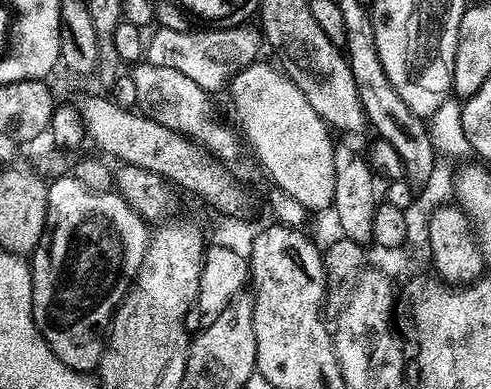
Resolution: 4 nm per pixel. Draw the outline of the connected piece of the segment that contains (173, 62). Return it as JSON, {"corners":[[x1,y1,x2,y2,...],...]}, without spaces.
{"corners":[[160,26,156,27,145,44,146,63,177,70,185,74,185,78,193,78,193,82,197,82,197,86,201,86,208,94,215,94,219,87,222,89,228,83,232,74,260,59,261,40,256,33,255,35,237,34,238,32,229,30,214,32,217,33,197,34,192,31,181,33]]}

